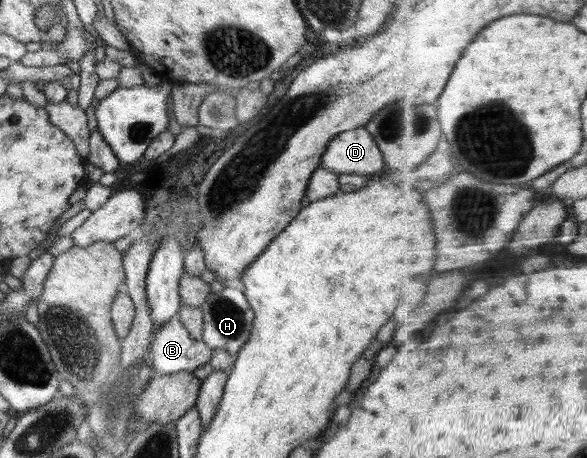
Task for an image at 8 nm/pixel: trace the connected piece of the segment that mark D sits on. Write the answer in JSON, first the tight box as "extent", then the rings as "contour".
{"extent":[320,129,384,175],"contour":[[[354,129],[340,133],[328,143],[320,166],[338,174],[382,175],[384,158],[366,129]]]}

